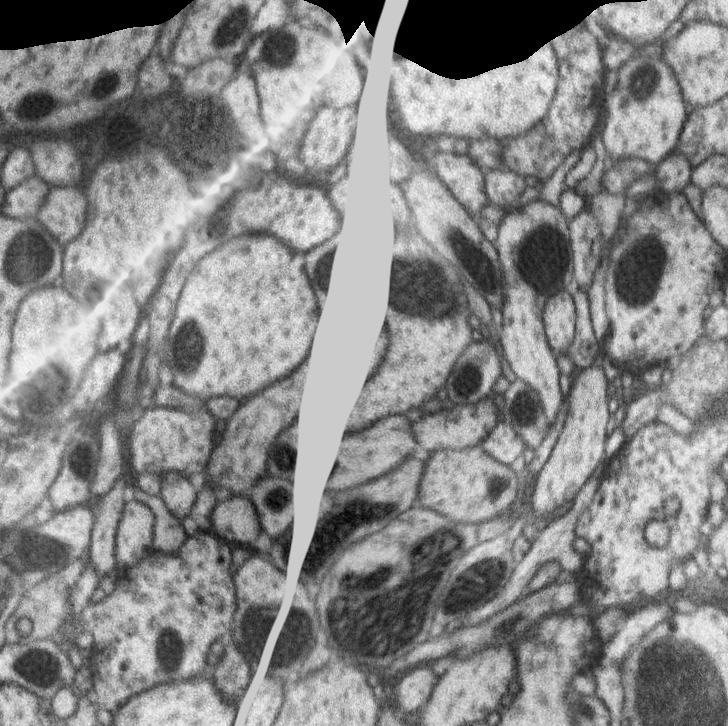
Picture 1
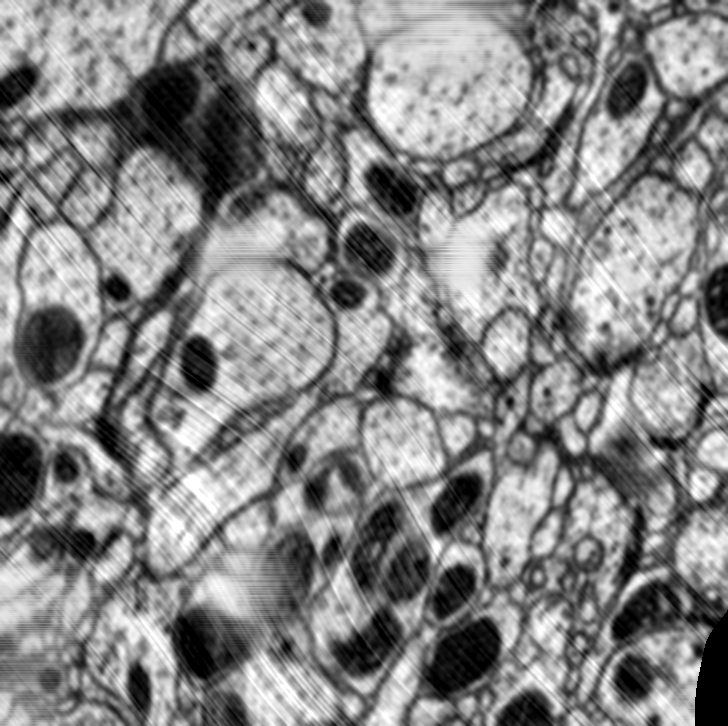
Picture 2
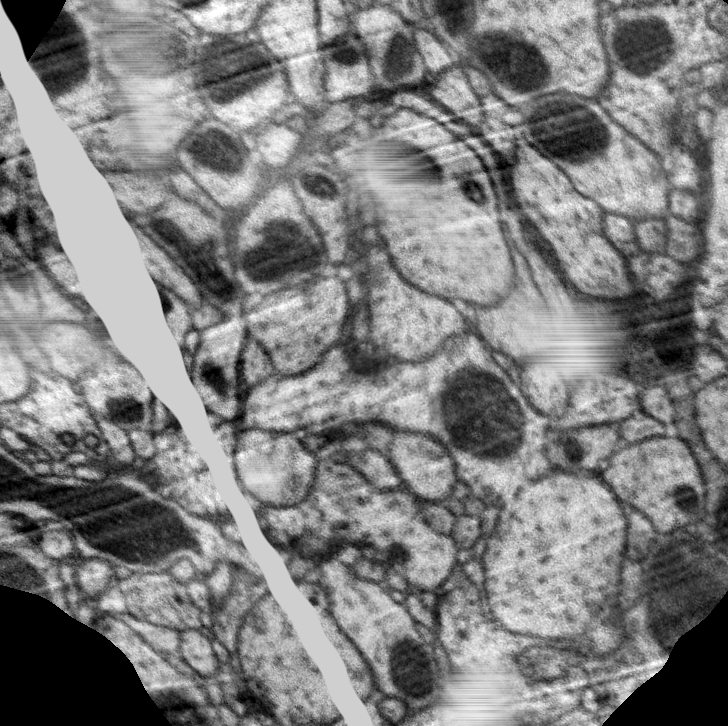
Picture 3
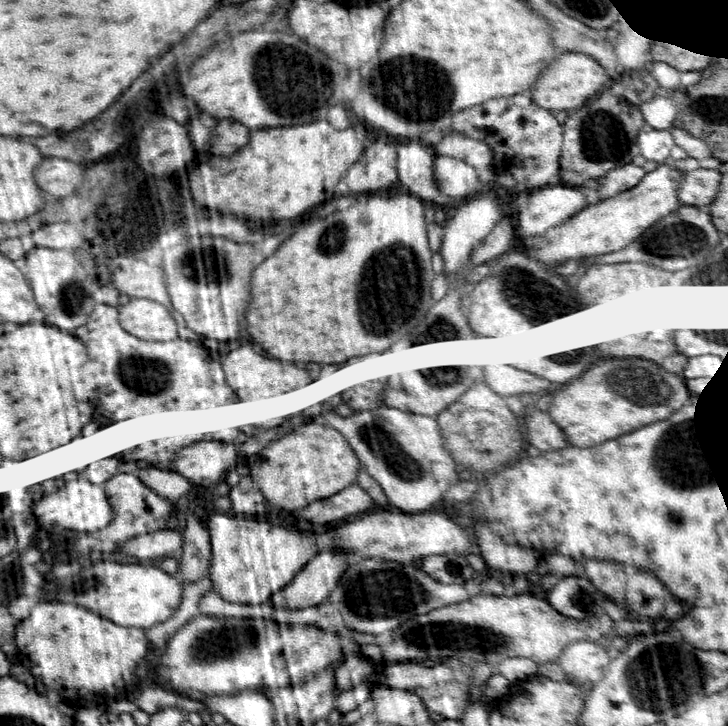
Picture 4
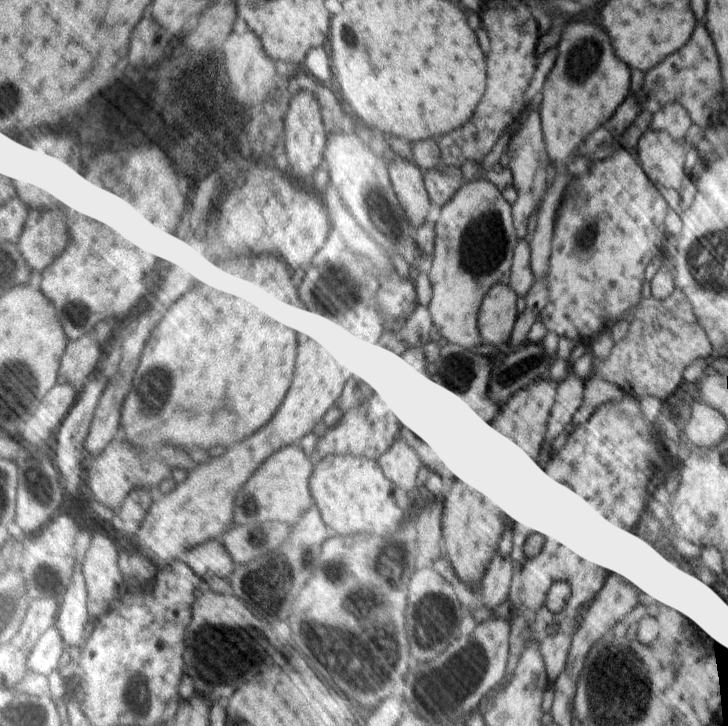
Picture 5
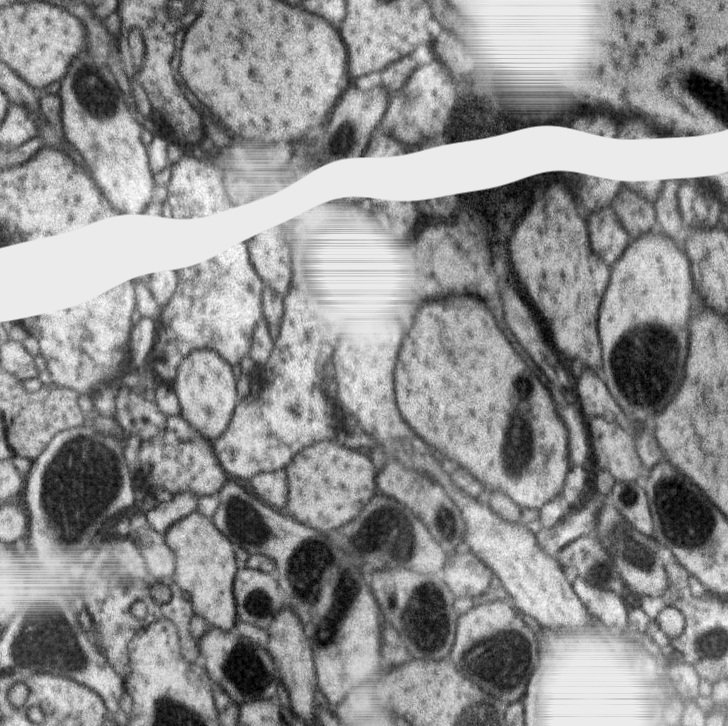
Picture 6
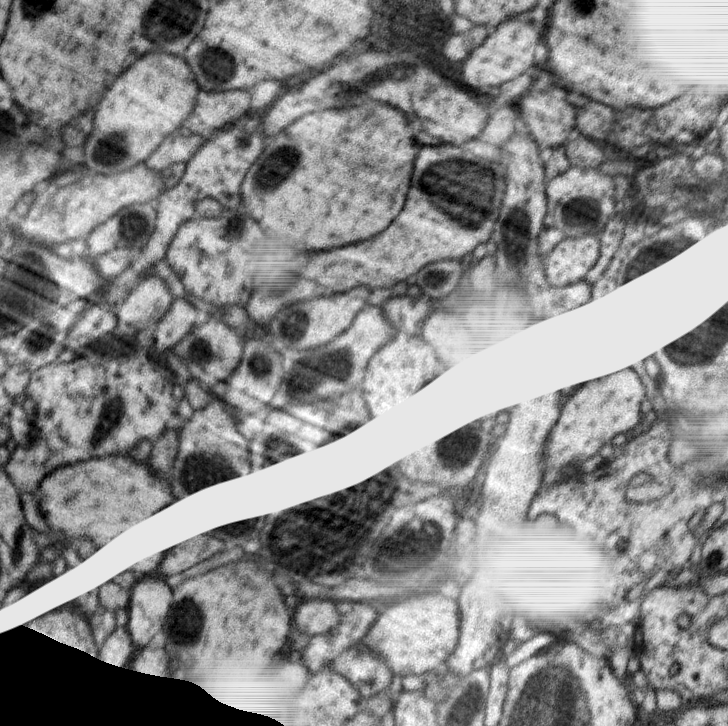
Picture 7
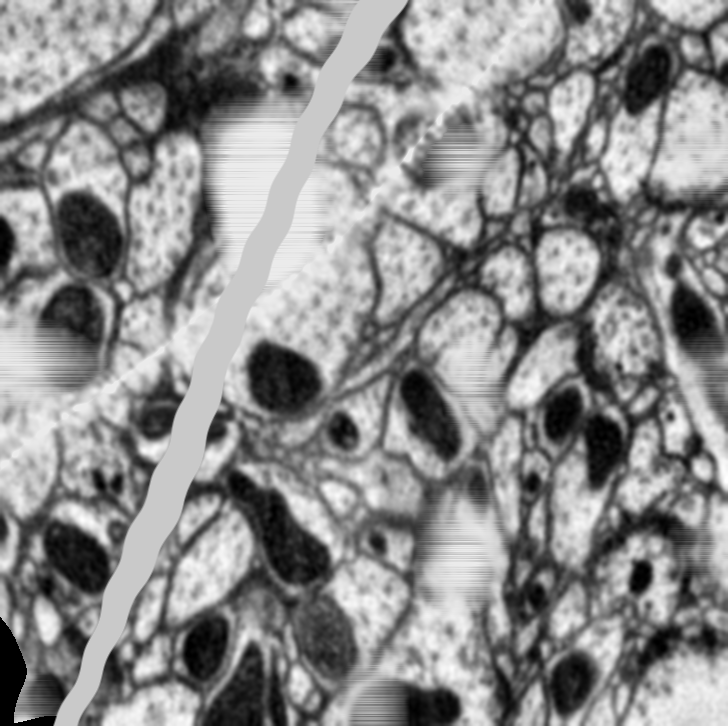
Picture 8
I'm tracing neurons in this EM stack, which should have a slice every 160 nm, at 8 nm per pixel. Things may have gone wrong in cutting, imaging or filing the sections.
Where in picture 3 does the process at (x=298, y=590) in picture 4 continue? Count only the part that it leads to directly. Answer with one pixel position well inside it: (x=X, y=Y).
(x=194, y=241)

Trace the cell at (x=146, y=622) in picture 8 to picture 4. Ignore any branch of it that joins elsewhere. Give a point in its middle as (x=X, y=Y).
(x=620, y=181)

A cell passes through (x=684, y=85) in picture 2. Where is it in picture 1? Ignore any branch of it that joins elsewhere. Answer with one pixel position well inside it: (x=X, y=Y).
(x=709, y=60)

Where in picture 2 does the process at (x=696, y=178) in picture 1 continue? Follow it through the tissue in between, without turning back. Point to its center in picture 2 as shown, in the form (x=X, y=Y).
(x=714, y=134)

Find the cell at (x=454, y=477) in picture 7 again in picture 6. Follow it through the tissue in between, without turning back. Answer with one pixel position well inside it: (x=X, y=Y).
(x=328, y=487)

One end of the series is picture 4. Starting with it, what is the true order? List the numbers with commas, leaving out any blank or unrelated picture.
4, 8, 3, 6, 2, 5, 1, 7

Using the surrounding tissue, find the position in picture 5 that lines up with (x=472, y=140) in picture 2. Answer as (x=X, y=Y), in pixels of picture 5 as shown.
(x=435, y=126)

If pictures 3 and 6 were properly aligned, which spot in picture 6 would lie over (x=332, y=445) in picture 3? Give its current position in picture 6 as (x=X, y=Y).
(x=250, y=362)

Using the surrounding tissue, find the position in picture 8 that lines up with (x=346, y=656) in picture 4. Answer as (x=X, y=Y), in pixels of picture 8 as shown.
(x=627, y=385)

